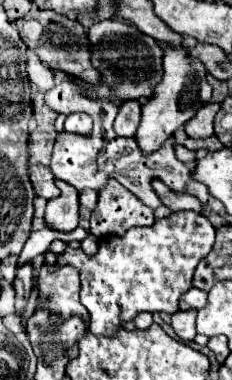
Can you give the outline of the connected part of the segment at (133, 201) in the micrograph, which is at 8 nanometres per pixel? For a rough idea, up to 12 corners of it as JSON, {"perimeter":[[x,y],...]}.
{"perimeter":[[112,180],[98,192],[90,234],[152,226],[154,210]]}

